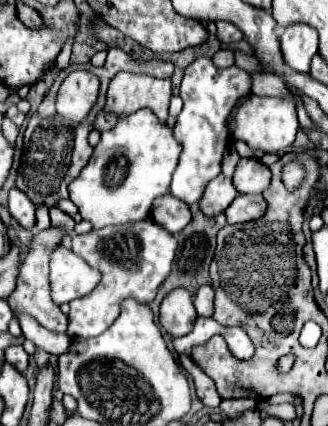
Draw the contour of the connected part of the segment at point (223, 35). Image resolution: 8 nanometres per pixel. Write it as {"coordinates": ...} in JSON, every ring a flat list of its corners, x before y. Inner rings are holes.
{"coordinates":[[216,21,216,27,218,27,218,39,222,43,238,43,242,39,242,31,228,21]]}

